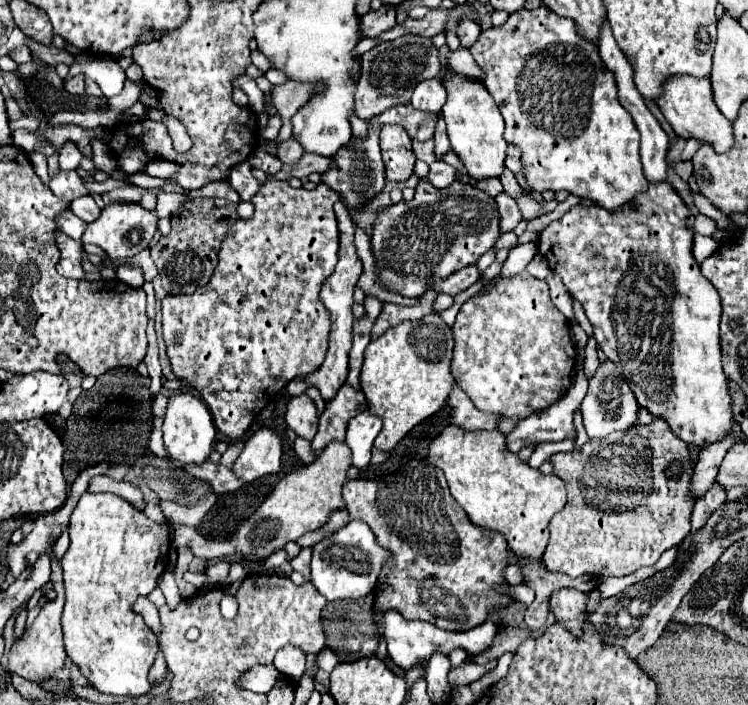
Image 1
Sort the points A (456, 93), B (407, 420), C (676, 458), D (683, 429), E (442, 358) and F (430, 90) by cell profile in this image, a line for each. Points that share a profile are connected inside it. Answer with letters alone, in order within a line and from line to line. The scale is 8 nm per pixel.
A
B E
C
D
F

